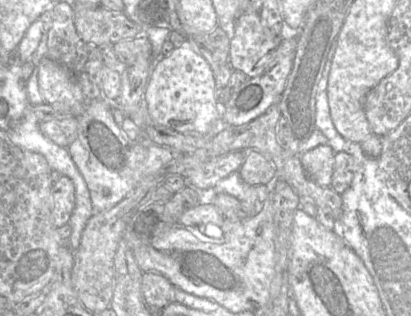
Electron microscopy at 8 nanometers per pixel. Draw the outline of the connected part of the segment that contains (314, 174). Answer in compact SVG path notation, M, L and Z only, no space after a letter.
M319 145L301 155L308 177L321 187L330 187L334 171L335 152L328 145Z

